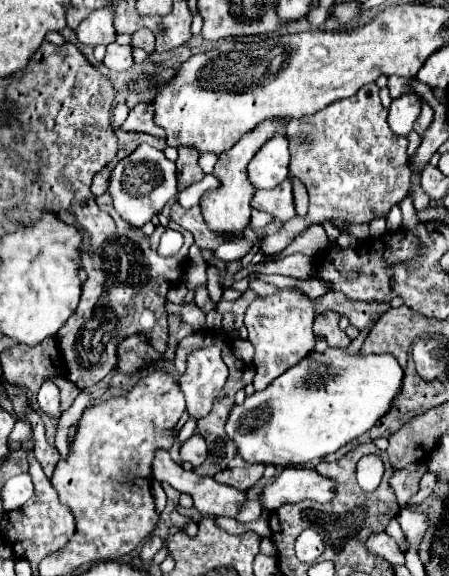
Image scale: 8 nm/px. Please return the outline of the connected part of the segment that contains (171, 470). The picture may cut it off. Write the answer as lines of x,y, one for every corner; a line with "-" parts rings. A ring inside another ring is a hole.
156,451
154,457
154,479
170,483
176,491
188,493
194,501
194,507
202,515
222,515
234,517
240,503
246,499
242,491
216,483
210,477
198,477
194,471
184,471
180,465
174,465
168,451

